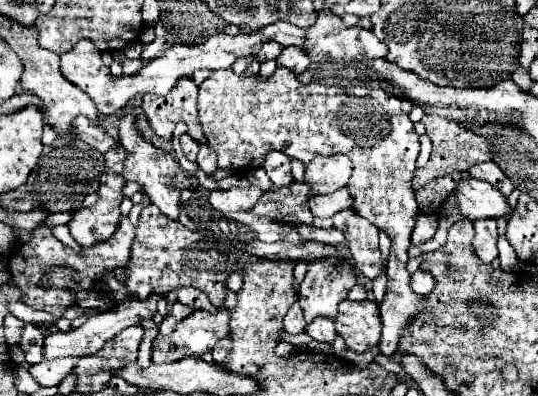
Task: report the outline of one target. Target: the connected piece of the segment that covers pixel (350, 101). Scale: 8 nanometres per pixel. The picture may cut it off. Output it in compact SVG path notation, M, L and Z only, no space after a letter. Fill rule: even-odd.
M279 66L265 80L259 74L235 74L231 68L213 70L199 88L197 106L203 134L217 152L219 168L257 168L269 150L285 152L303 164L315 154L331 156L341 152L351 158L353 174L349 180L349 196L353 198L353 208L379 230L387 232L391 240L387 264L389 284L379 304L383 320L379 350L391 356L399 346L401 334L417 316L417 310L425 306L425 296L411 290L411 276L405 270L411 230L417 218L411 180L417 170L421 144L413 122L401 110L401 100L381 88L337 88L319 82L301 84L291 70ZM341 92L361 92L361 96Z

